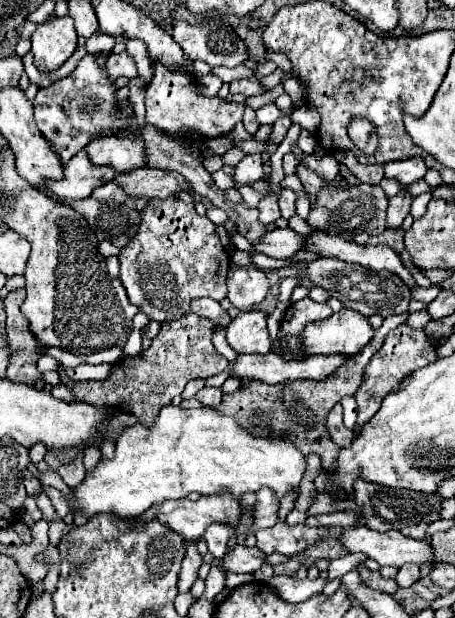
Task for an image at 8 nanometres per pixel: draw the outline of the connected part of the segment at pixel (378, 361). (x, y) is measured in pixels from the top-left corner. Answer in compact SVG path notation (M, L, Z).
M405 323L399 325L397 329L389 331L389 335L385 337L383 347L373 355L373 359L369 361L369 367L365 369L365 379L363 385L357 389L355 399L359 405L359 415L357 415L357 425L355 431L359 433L361 427L379 411L379 405L383 401L383 397L391 391L395 391L399 387L399 383L403 381L403 377L407 377L409 373L429 365L435 359L435 349L429 343L429 337L423 333L423 329L411 329Z

